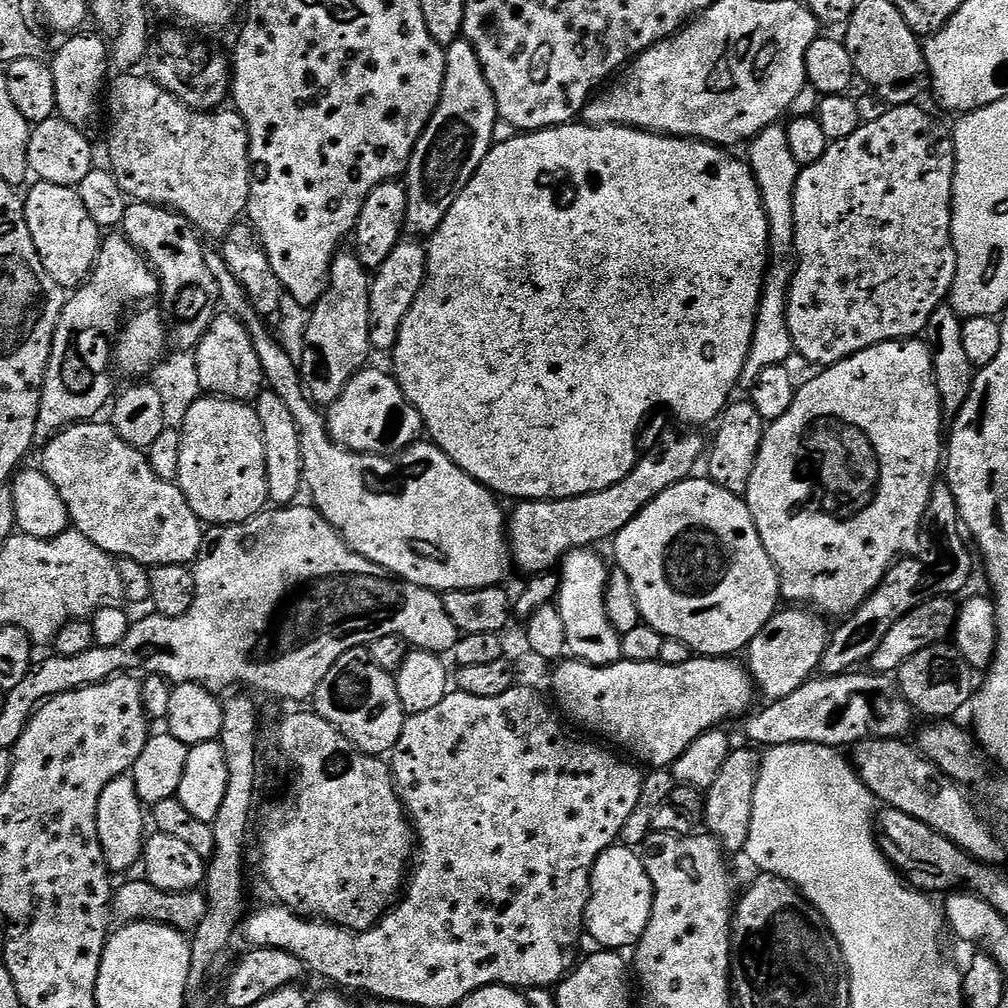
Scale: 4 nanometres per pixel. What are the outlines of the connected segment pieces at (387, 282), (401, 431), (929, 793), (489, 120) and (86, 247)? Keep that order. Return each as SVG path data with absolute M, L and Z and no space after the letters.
M412 238L401 239L394 250L390 250L390 258L382 262L382 266L375 269L370 280L368 293L370 294L370 342L378 353L391 353L400 337L400 327L410 310L414 306L416 295L422 290L424 277L428 274L428 250L423 243Z
M365 366L356 372L340 397L327 409L328 432L334 443L343 444L352 452L395 457L425 435L424 419L406 398L395 375L388 373L387 376L372 367Z
M903 739L864 740L855 745L854 767L860 781L881 805L897 808L902 814L910 814L910 818L918 818L918 822L926 822L981 864L999 865L1004 848L999 838L988 829L987 822L980 820L971 802L964 797L965 789L938 770L938 766L931 764L911 743L904 743L908 742Z
M458 39L444 48L446 74L444 75L444 89L440 95L438 106L426 126L426 130L418 138L416 149L408 163L406 173L406 187L408 190L408 213L406 214L406 232L412 238L428 238L437 232L450 214L450 206L458 202L462 190L474 178L478 166L492 149L494 137L492 131L498 125L494 94L482 74L482 66L478 62L478 54L474 54L474 46L466 39Z
M41 180L33 183L28 196L23 197L26 226L30 226L30 238L34 238L34 250L46 266L46 274L65 290L75 290L87 281L100 253L102 230L90 218L82 198L78 198L75 187L58 186L54 182Z

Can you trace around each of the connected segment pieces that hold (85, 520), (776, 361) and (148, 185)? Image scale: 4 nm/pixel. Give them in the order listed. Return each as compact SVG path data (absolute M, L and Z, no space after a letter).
M100 423L71 424L43 447L42 470L50 478L50 482L54 482L58 494L62 494L71 527L113 558L132 559L145 566L191 565L204 543L205 529L202 522L194 514L194 510L190 510L179 487L173 481L163 480L158 478L158 474L154 474L147 455L141 449L126 443L111 423Z
M779 123L762 130L747 145L746 163L751 168L762 194L762 206L768 219L768 273L764 276L764 288L760 291L760 305L754 326L754 338L750 342L750 354L746 354L746 366L738 385L739 391L751 393L754 382L770 366L787 365L794 356L790 326L788 325L788 295L796 273L796 223L794 222L794 190L798 186L800 164L794 162L794 154L786 142L784 128Z
M120 74L116 81L111 81L112 93L109 91L106 96L106 114L108 110L112 123L108 128L107 163L118 178L118 186L133 201L144 200L181 212L205 237L227 237L248 210L252 159L248 156L250 138L246 122L235 110L198 112L188 108L155 80L136 75L140 74Z

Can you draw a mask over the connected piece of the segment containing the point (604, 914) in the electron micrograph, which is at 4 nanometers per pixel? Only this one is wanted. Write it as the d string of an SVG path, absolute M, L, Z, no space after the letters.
M620 842L613 844L596 859L592 867L590 898L584 911L584 927L587 939L589 936L596 943L594 945L601 949L635 949L648 929L650 914L652 913L653 894L654 886L650 882L650 874L646 874L643 855L635 847L624 847Z

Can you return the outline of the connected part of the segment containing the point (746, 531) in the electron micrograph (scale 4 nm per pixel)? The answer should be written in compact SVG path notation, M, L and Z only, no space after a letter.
M689 478L670 486L670 490L658 494L654 502L647 504L634 518L634 522L626 522L626 526L614 538L615 563L622 570L626 570L626 578L630 578L630 586L634 586L634 598L638 598L638 610L643 623L658 630L669 640L682 642L687 648L692 649L696 656L732 658L737 655L735 652L743 653L747 649L748 644L758 634L758 630L762 630L762 626L766 626L766 622L770 622L770 618L781 607L780 576L776 572L770 554L766 554L766 546L762 546L762 538L754 526L754 518L748 509L747 499L744 496L730 494L730 490L722 490L722 486L718 486L713 480L696 479Z

